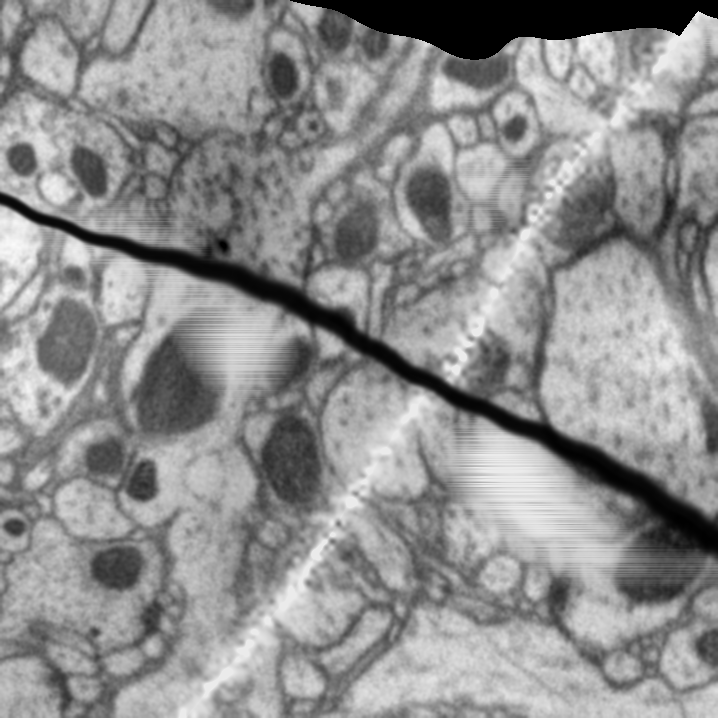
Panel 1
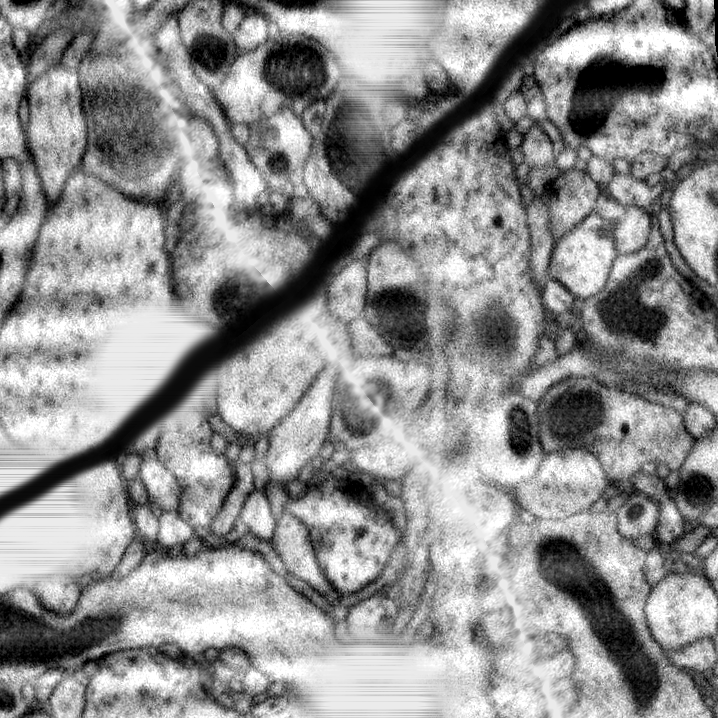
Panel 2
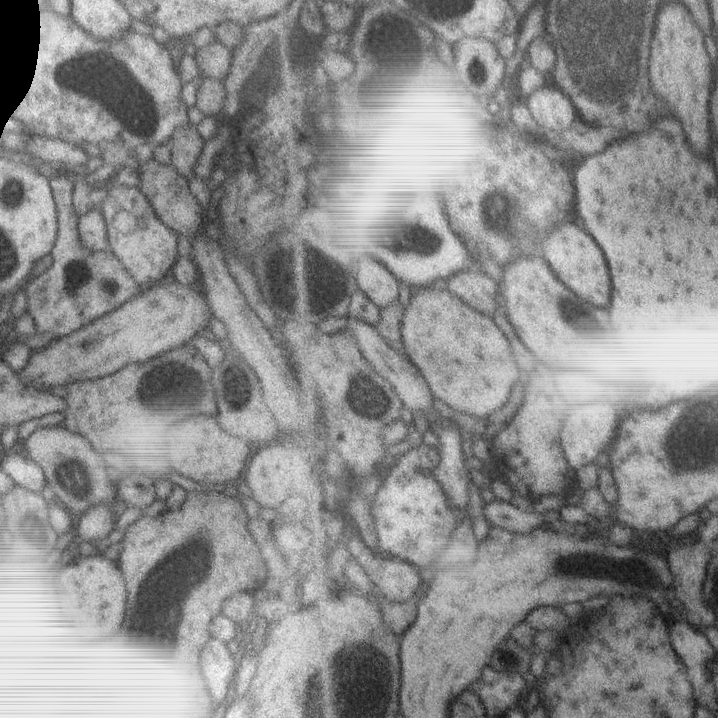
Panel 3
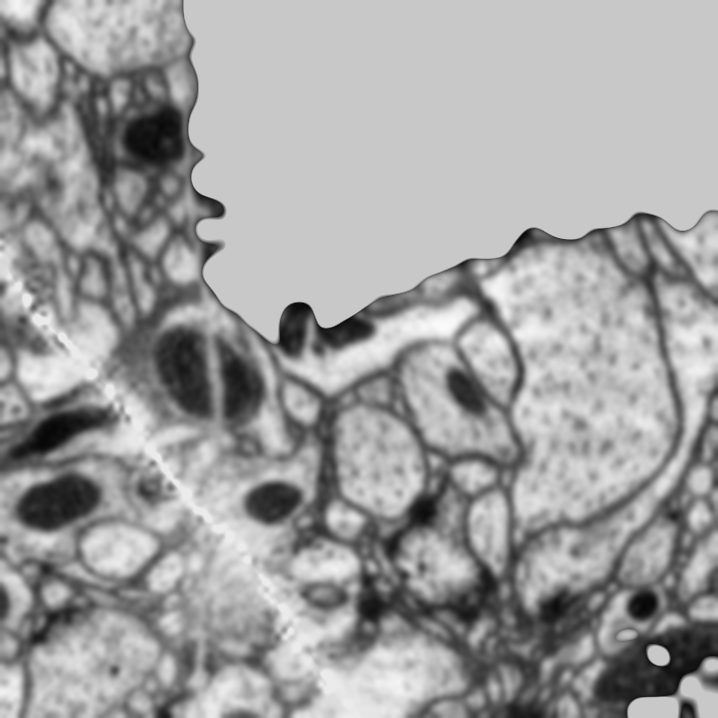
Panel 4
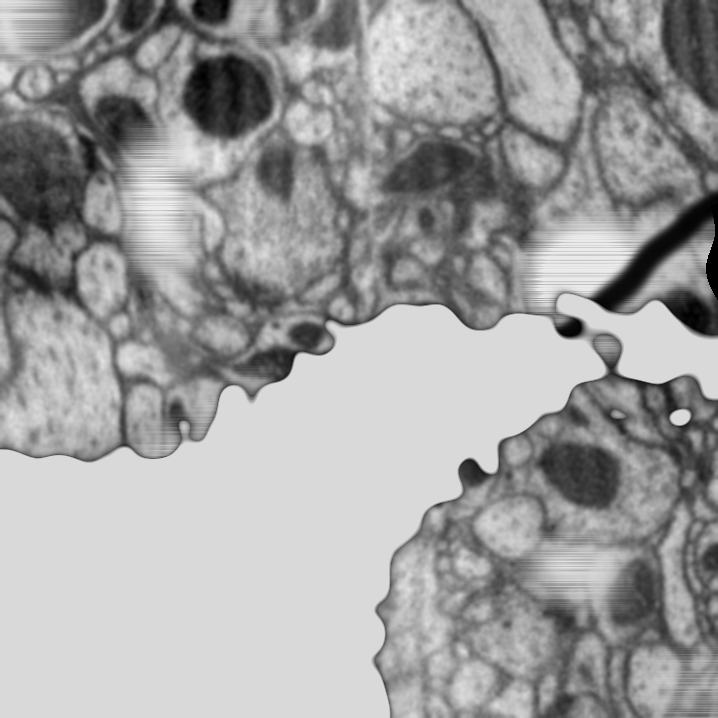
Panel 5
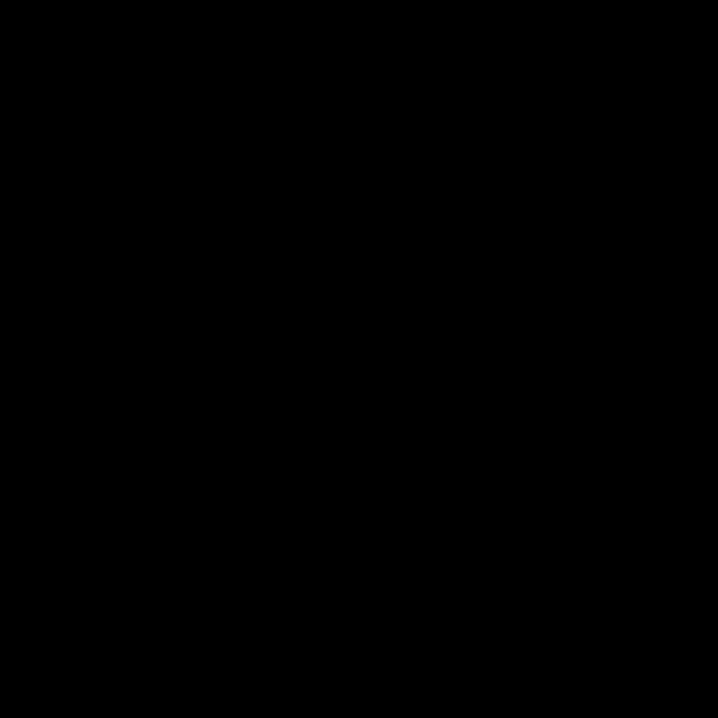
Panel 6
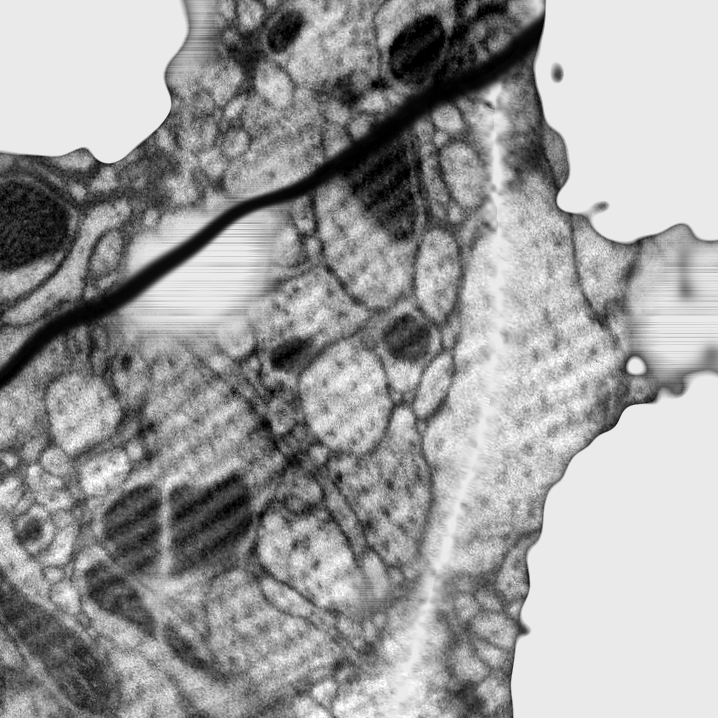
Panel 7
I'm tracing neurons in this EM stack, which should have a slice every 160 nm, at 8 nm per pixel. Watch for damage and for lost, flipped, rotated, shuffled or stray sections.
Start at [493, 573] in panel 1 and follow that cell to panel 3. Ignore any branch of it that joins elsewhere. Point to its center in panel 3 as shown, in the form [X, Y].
[587, 431]

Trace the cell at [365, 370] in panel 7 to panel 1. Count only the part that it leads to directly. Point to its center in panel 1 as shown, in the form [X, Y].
[364, 422]

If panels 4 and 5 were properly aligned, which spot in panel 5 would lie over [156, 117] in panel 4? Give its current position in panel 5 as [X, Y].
[402, 154]

